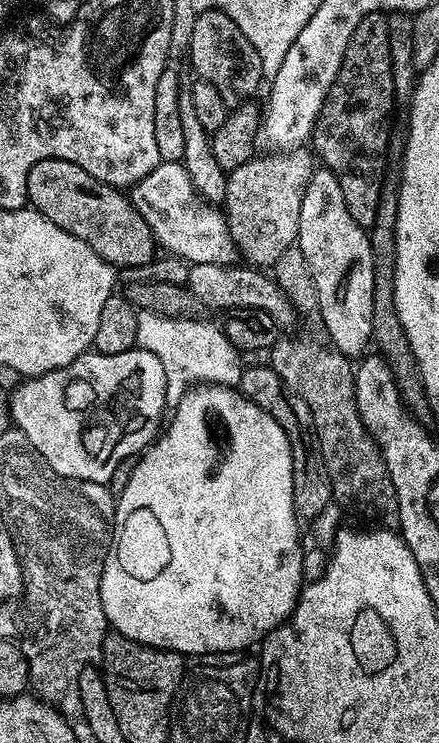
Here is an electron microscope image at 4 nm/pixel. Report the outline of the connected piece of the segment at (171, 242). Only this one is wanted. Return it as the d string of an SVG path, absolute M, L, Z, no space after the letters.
M161 162L131 189L130 199L165 253L179 256L189 265L231 264L237 259L238 249L232 241L227 216L196 191L183 163Z

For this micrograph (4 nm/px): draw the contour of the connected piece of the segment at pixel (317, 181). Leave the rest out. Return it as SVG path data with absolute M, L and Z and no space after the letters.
M317 167L306 186L298 247L306 254L306 262L310 262L314 274L314 286L318 286L323 331L341 354L359 357L365 351L363 348L373 343L374 260L369 233L354 222L346 198L342 198L342 186L329 168Z

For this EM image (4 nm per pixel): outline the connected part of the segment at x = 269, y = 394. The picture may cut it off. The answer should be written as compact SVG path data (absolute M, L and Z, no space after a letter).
M271 365L248 367L241 373L238 385L248 399L253 400L262 410L266 410L282 426L287 434L292 451L292 469L294 470L294 506L301 517L316 516L333 503L332 483L326 470L326 462L322 458L322 446L316 440L316 427L312 421L310 410L302 398L291 395L281 376L271 368Z

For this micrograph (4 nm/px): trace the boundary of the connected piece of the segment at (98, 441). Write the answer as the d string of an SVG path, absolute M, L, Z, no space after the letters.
M137 347L120 354L89 350L70 362L70 366L25 379L13 388L10 392L10 420L22 434L26 434L33 452L59 476L108 484L114 470L118 470L118 462L143 453L156 439L167 404L166 370L162 370L162 362L158 362L154 354Z

